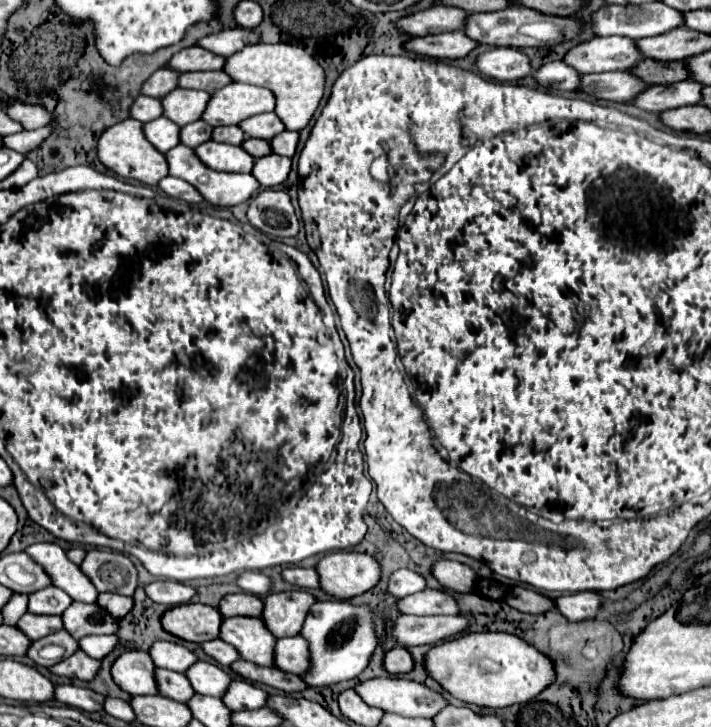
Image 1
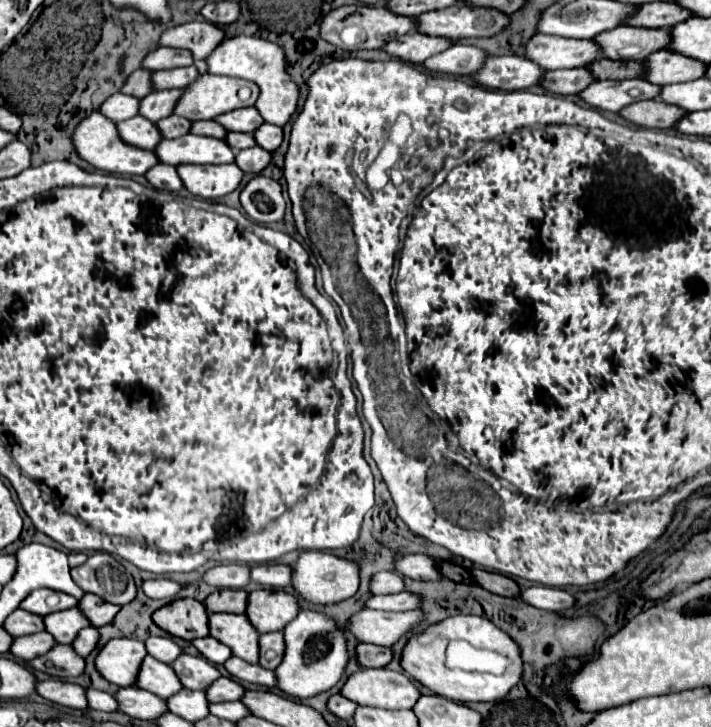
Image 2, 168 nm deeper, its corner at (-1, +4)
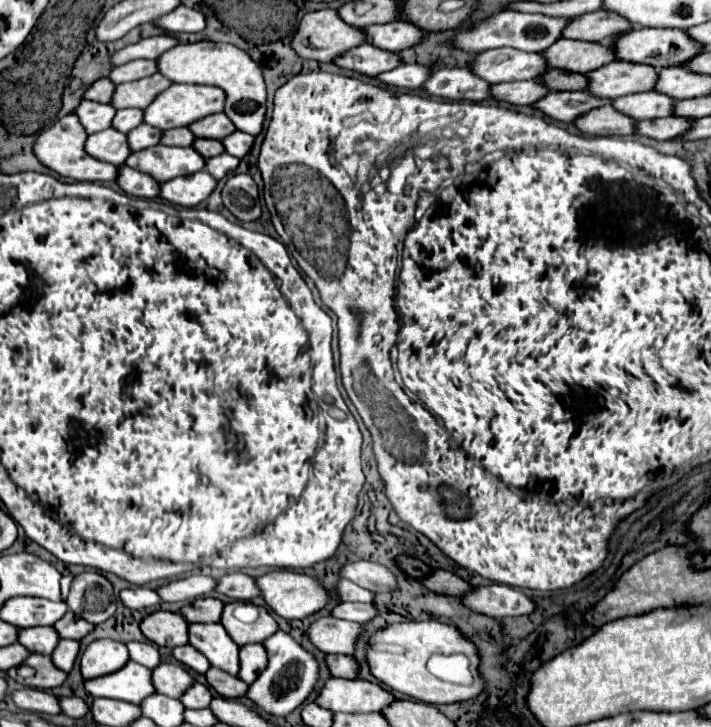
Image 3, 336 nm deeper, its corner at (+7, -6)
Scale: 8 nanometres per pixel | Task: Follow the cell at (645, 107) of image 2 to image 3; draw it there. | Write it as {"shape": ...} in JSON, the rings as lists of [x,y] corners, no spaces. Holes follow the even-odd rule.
{"shape":[[[598,106],[596,110],[588,110],[588,114],[580,114],[580,118],[576,118],[576,122],[572,124],[582,134],[590,134],[590,136],[628,136],[628,134],[634,134],[636,120],[612,110],[612,106]]]}

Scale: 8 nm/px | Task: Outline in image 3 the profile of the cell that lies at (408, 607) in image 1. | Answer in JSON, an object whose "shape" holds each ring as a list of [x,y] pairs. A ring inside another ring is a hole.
{"shape":[[[340,602],[330,616],[340,620],[352,620],[352,622],[368,622],[376,616],[374,604],[360,604],[360,602]]]}

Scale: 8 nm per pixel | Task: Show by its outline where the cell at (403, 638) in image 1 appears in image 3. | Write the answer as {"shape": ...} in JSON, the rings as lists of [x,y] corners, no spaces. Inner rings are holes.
{"shape":[[[332,616],[316,618],[308,630],[308,640],[326,654],[352,654],[354,640],[358,638],[362,626],[348,620],[338,620]]]}

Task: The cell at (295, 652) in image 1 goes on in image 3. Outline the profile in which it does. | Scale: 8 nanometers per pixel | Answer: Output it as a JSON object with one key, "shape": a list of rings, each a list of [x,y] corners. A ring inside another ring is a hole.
{"shape":[[[246,644],[240,648],[240,672],[238,678],[246,684],[252,684],[258,674],[266,668],[266,650],[262,644]]]}

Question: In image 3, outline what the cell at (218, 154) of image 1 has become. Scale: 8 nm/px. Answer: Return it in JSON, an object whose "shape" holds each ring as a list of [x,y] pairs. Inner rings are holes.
{"shape":[[[156,144],[148,150],[132,152],[126,158],[126,164],[142,174],[152,176],[156,182],[166,182],[176,176],[190,176],[202,170],[204,158],[194,148],[174,148],[174,146]]]}

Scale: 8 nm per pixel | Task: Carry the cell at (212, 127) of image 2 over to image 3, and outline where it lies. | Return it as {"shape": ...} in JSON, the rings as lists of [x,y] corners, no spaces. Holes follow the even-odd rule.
{"shape":[[[188,128],[166,130],[166,132],[162,132],[162,138],[160,138],[160,144],[166,144],[166,146],[190,146],[192,142],[194,142],[194,138]]]}

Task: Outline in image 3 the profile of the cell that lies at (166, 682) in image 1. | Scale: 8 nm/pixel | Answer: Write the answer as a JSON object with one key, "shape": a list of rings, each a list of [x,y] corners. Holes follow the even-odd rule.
{"shape":[[[128,660],[120,670],[112,674],[84,680],[84,688],[90,696],[104,696],[140,704],[146,696],[154,694],[150,678],[152,674],[148,668]]]}

